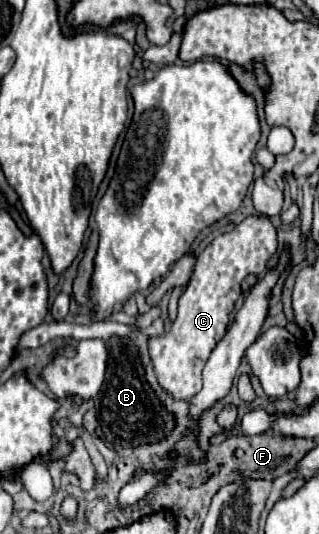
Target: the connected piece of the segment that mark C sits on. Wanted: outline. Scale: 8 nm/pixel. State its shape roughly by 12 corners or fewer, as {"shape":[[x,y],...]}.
{"shape":[[267,216],[195,262],[169,334],[149,340],[159,384],[189,400],[247,274],[277,250]]}

